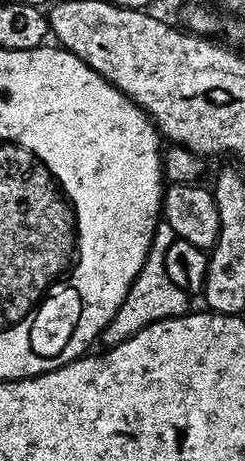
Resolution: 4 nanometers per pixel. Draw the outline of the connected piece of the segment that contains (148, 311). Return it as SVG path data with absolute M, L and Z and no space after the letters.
M161 221L156 229L154 229L153 242L149 248L149 254L144 264L141 266L140 272L137 274L136 280L128 290L123 304L117 309L116 316L102 329L100 340L105 347L112 347L118 343L122 343L130 335L134 335L140 328L146 327L156 320L171 318L172 316L182 315L189 311L190 296L168 277L165 272L164 255L168 252L175 240L174 229L167 222Z

